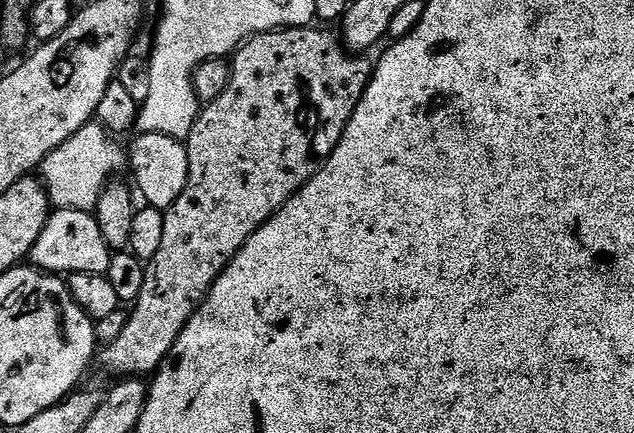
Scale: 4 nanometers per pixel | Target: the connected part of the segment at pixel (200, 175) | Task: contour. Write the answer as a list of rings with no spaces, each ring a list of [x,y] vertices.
[[[315,25],[284,27],[282,31],[266,31],[255,35],[234,52],[233,58],[230,60],[231,80],[225,93],[221,93],[221,97],[217,97],[217,101],[206,104],[200,110],[197,121],[193,125],[189,137],[185,140],[189,153],[189,181],[185,181],[185,189],[181,193],[181,197],[177,197],[177,201],[173,201],[173,205],[163,212],[165,230],[161,236],[161,245],[157,249],[157,257],[146,260],[147,272],[145,273],[145,286],[141,288],[141,297],[137,297],[137,301],[130,308],[127,324],[123,332],[117,336],[117,341],[113,341],[113,345],[104,347],[98,352],[97,363],[100,363],[109,374],[117,375],[115,377],[147,377],[158,371],[159,366],[165,361],[165,357],[173,349],[181,329],[185,329],[185,325],[191,320],[200,303],[206,301],[217,277],[221,277],[221,273],[231,264],[233,257],[237,257],[237,253],[245,245],[245,241],[250,235],[257,233],[257,229],[261,229],[261,225],[269,222],[318,173],[325,160],[333,153],[333,149],[337,149],[337,145],[345,133],[345,125],[353,117],[365,89],[371,83],[373,63],[362,54],[348,51],[341,42],[340,36],[336,32],[334,35],[331,31],[334,30],[320,29]]]

